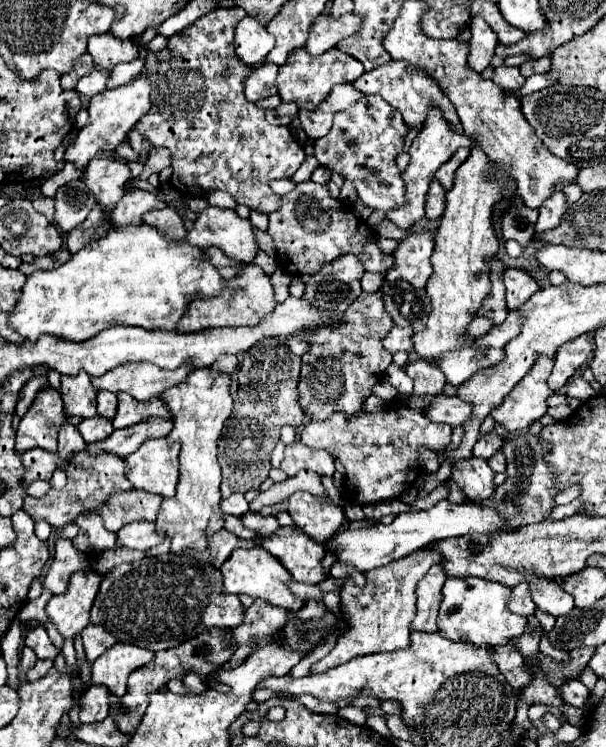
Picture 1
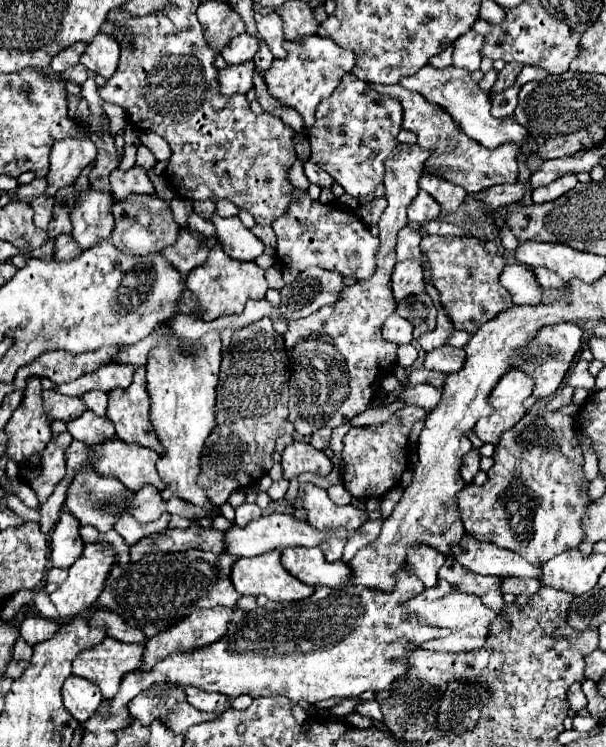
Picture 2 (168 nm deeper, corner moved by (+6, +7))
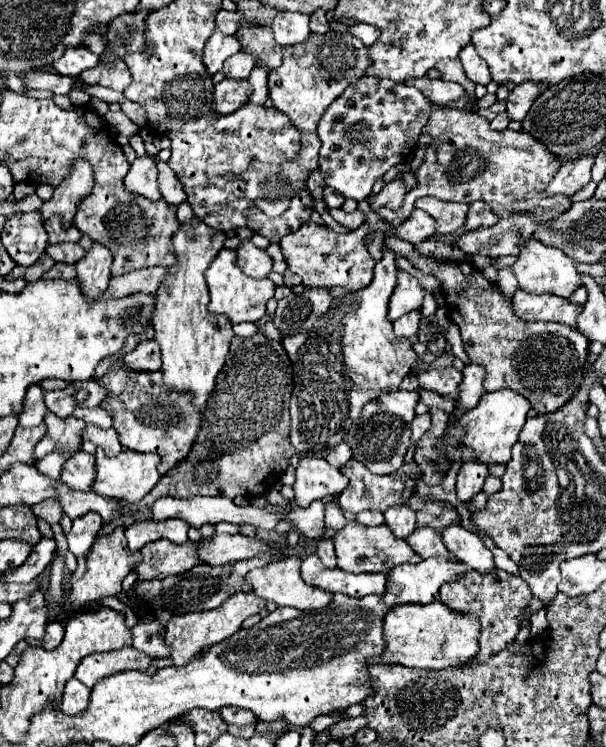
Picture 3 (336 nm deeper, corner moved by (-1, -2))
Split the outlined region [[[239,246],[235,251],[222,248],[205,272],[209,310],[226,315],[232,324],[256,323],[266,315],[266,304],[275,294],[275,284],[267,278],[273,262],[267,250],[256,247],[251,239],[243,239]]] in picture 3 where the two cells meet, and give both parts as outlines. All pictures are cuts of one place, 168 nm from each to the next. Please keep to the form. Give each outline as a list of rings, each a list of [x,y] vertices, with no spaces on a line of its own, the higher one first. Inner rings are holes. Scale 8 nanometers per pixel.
[[[243,239],[235,250],[237,266],[249,277],[264,278],[273,271],[273,262],[267,250],[260,249],[251,239]]]
[[[222,248],[205,272],[209,290],[209,310],[211,313],[226,315],[232,324],[256,323],[266,315],[266,304],[274,297],[275,284],[271,279],[249,277],[237,266],[234,250]]]

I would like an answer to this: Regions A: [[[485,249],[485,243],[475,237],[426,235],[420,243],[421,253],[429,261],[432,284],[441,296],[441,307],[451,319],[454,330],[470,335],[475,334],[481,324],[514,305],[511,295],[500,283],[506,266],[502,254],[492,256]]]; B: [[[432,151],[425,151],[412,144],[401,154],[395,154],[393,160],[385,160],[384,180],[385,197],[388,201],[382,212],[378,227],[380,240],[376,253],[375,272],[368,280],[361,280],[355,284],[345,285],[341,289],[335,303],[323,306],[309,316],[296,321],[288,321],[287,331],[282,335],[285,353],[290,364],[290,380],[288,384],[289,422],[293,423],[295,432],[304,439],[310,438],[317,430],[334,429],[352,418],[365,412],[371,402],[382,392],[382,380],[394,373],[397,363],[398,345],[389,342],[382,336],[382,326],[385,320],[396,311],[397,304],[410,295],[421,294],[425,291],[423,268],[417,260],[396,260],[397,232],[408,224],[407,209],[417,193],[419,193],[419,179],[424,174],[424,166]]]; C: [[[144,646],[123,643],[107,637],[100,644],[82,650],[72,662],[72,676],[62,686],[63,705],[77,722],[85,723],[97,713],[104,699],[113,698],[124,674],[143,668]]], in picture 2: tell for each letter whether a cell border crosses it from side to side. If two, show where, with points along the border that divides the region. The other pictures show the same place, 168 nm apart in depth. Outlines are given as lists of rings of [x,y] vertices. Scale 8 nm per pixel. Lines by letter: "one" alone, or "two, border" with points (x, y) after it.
A: one
B: two, border (397, 262), (392, 269), (390, 284), (392, 295), (398, 302)
C: two, border (72, 675), (84, 677), (91, 681), (98, 687), (104, 698)

